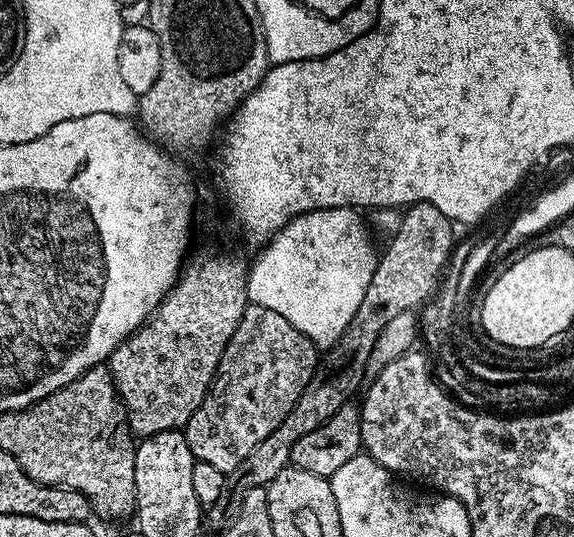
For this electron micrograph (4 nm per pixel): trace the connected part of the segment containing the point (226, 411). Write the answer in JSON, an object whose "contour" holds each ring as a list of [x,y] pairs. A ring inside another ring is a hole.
{"contour":[[[246,303],[243,318],[219,358],[205,401],[183,429],[194,461],[202,460],[226,474],[235,470],[299,402],[299,394],[319,367],[319,349],[283,314]],[[318,356],[318,360],[317,360]]]}

